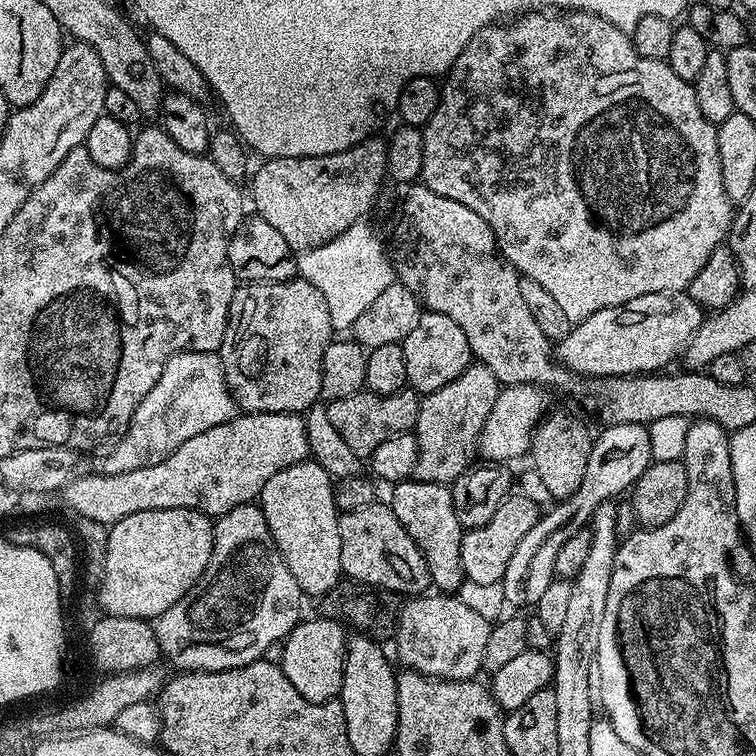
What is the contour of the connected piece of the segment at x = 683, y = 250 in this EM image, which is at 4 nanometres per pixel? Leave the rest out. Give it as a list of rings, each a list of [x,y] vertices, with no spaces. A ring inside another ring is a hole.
[[[571,10],[525,12],[509,19],[507,22],[493,22],[482,30],[478,30],[478,34],[474,34],[470,38],[466,50],[462,50],[462,54],[458,54],[454,66],[443,77],[438,110],[434,110],[430,122],[425,124],[422,129],[424,141],[422,142],[420,180],[430,190],[434,190],[434,194],[442,194],[442,198],[454,198],[454,202],[462,202],[462,206],[470,206],[470,210],[474,210],[474,214],[478,214],[478,218],[482,218],[482,222],[486,222],[486,226],[490,226],[490,230],[496,236],[496,245],[500,247],[500,253],[516,267],[516,271],[521,276],[534,278],[534,282],[539,282],[557,300],[558,307],[566,313],[566,318],[579,322],[590,318],[590,314],[598,314],[598,310],[603,308],[622,306],[626,302],[630,302],[630,298],[642,298],[642,294],[685,291],[698,274],[698,270],[702,270],[702,266],[706,266],[710,254],[725,243],[732,226],[734,201],[726,194],[726,186],[722,184],[722,162],[718,158],[716,130],[717,125],[712,124],[706,118],[702,118],[702,110],[698,110],[695,87],[689,81],[678,78],[678,74],[674,74],[674,70],[670,70],[667,60],[642,58],[642,54],[638,54],[638,50],[634,50],[631,35],[618,30],[618,26],[606,22],[606,18],[595,16],[589,12],[574,12]]]

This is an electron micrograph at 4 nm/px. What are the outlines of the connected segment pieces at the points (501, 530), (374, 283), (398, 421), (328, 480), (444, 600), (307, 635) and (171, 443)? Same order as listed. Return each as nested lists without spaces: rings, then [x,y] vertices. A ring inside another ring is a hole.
[[[510,494],[494,510],[494,518],[477,528],[469,528],[462,538],[462,570],[464,579],[479,582],[485,586],[499,584],[506,574],[506,566],[510,566],[510,557],[518,550],[518,542],[526,538],[527,532],[540,521],[541,505],[530,498],[519,494]]]
[[[368,222],[354,224],[342,230],[328,244],[317,248],[309,248],[298,256],[299,279],[309,280],[318,290],[322,290],[322,298],[326,298],[326,306],[330,306],[330,318],[333,329],[351,329],[354,322],[378,299],[378,294],[386,290],[386,286],[394,283],[394,269],[389,253],[380,245],[374,229]]]
[[[361,390],[350,394],[350,398],[338,398],[327,405],[330,422],[338,429],[338,434],[346,441],[346,446],[354,450],[362,458],[370,458],[374,450],[386,438],[394,438],[394,434],[411,432],[415,429],[421,397],[411,390],[401,390],[394,394],[378,394]]]
[[[311,458],[298,462],[294,466],[286,466],[286,470],[278,470],[278,474],[274,474],[274,478],[270,478],[266,486],[262,486],[258,503],[270,526],[270,534],[286,566],[290,566],[290,574],[294,574],[294,582],[298,582],[301,593],[305,597],[322,598],[334,585],[341,583],[342,538],[338,534],[341,513],[334,502],[334,477],[329,472],[322,470],[322,466],[318,466],[318,462]]]
[[[421,594],[403,601],[394,645],[405,669],[438,680],[471,680],[484,668],[486,642],[492,624],[488,616],[470,610],[456,594]]]
[[[317,618],[317,620],[301,619],[300,623],[293,628],[289,636],[284,637],[285,653],[280,659],[280,669],[290,678],[290,683],[302,698],[310,702],[325,704],[327,700],[335,700],[342,690],[342,678],[344,677],[344,645],[346,643],[345,625],[339,624],[336,620],[326,620]]]
[[[179,352],[166,362],[154,390],[150,390],[134,410],[126,434],[105,455],[109,456],[104,460],[103,475],[126,474],[130,470],[142,470],[142,466],[154,466],[154,462],[162,462],[162,458],[174,454],[174,450],[178,450],[182,442],[194,438],[194,434],[202,434],[202,430],[210,430],[210,426],[222,426],[222,422],[230,422],[237,414],[236,400],[228,389],[219,355],[216,352]]]

